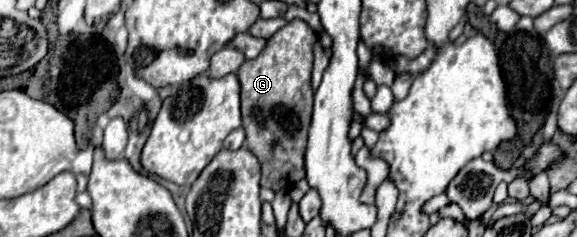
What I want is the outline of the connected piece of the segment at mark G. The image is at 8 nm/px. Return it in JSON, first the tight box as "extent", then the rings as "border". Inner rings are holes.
{"extent":[238,21,318,191],"border":[[[288,21],[280,31],[276,31],[276,35],[272,35],[272,39],[266,41],[264,51],[260,51],[256,59],[244,61],[238,71],[246,149],[250,149],[262,165],[260,185],[274,191],[288,191],[304,177],[304,147],[308,141],[314,101],[310,73],[316,41],[318,35],[306,21]],[[274,141],[278,141],[276,151],[270,147]]]}

